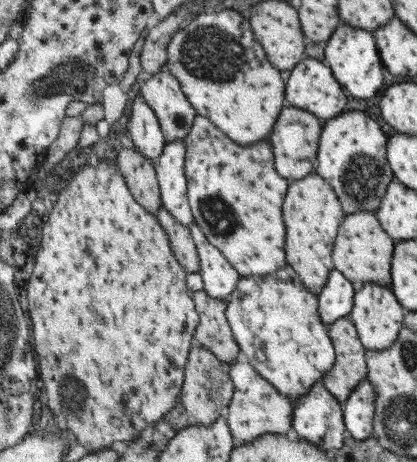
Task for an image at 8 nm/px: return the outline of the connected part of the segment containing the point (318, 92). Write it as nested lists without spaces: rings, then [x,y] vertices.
[[[310,57],[302,60],[290,72],[290,76],[286,80],[286,100],[290,102],[290,106],[312,112],[322,122],[344,113],[346,100],[352,102],[342,85],[340,85],[339,80],[332,74],[332,69],[325,62]]]

